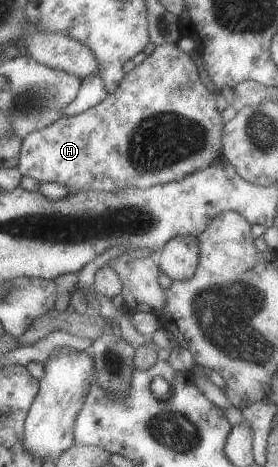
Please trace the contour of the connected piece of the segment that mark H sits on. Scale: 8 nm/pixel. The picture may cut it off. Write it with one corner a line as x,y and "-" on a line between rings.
164,43
162,47
157,47
143,62
127,72
124,81
120,84
116,93
109,96
88,111
60,118
54,125
49,125
44,129
33,131
26,136
23,141
19,169
24,177
32,177
38,182
52,182
73,188
76,192
82,191
101,191
111,192
120,191
126,188
152,188
158,184
165,184
172,181
180,181
202,169
206,169
218,159
223,153
223,129
225,127
222,113
218,109
218,101
212,86
207,86
200,77
200,69
194,63
194,59
182,49
178,49
176,43

